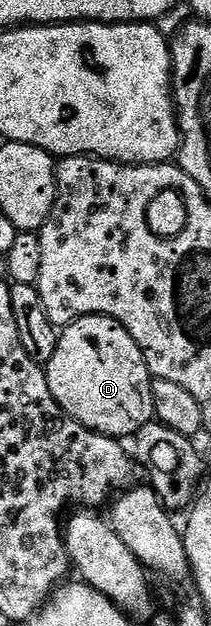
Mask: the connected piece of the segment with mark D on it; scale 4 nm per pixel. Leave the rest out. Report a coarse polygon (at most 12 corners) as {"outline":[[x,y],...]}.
{"outline":[[88,314],[46,373],[93,434],[153,421],[152,373],[130,332]]}

